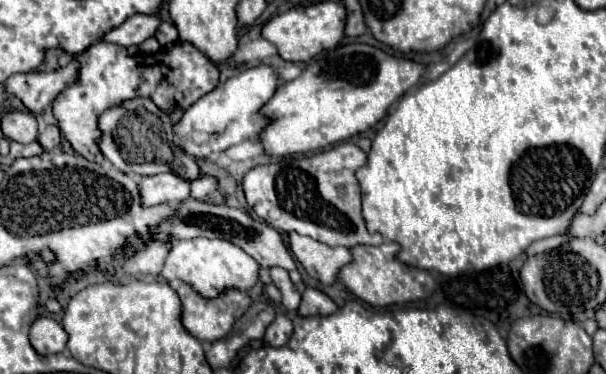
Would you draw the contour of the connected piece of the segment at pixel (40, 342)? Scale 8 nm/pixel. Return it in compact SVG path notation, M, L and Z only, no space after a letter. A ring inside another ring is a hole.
M38 318L30 330L30 342L38 354L58 354L66 348L68 336L54 318Z

